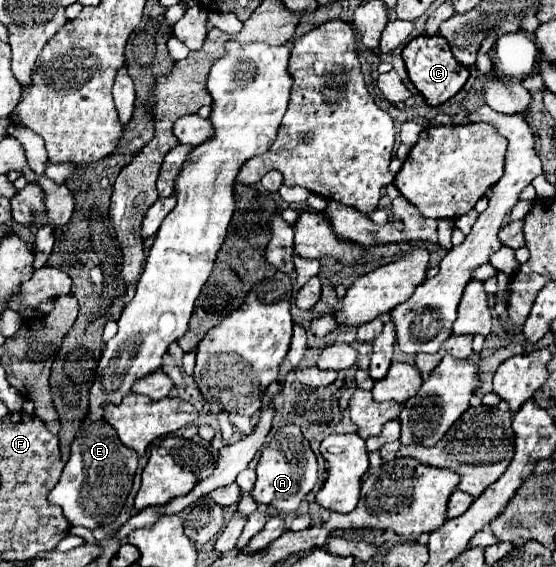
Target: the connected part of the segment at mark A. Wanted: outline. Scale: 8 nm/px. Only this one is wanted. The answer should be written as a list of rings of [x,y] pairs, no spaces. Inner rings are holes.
[[[286,425],[274,433],[272,441],[268,443],[268,447],[264,447],[260,455],[256,473],[258,473],[258,481],[252,491],[256,503],[274,507],[284,513],[298,509],[300,501],[312,491],[312,487],[318,481],[316,455],[312,453],[308,439],[302,435],[298,425]]]

